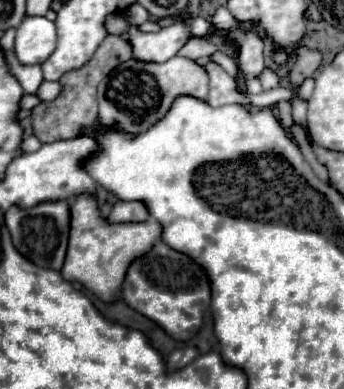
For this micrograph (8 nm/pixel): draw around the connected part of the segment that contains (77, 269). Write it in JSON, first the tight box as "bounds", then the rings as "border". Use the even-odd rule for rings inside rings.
{"bounds":[62,193,162,303],"border":[[[80,193],[70,203],[70,235],[62,277],[66,281],[80,281],[104,303],[114,303],[122,291],[128,267],[134,259],[148,253],[162,237],[162,225],[154,219],[142,223],[110,223],[102,217],[96,195]]]}

